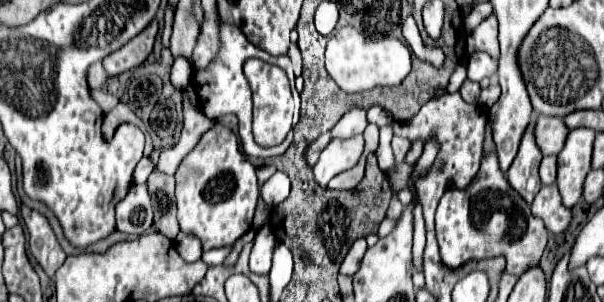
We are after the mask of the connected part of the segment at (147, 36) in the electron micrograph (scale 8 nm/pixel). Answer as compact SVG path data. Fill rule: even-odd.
M153 19L151 25L145 27L145 31L141 35L131 39L121 51L115 51L109 57L105 57L103 59L105 71L109 75L119 75L123 71L129 71L129 69L141 65L149 57L149 53L153 51L157 29L159 29L159 23L157 23L157 19Z

